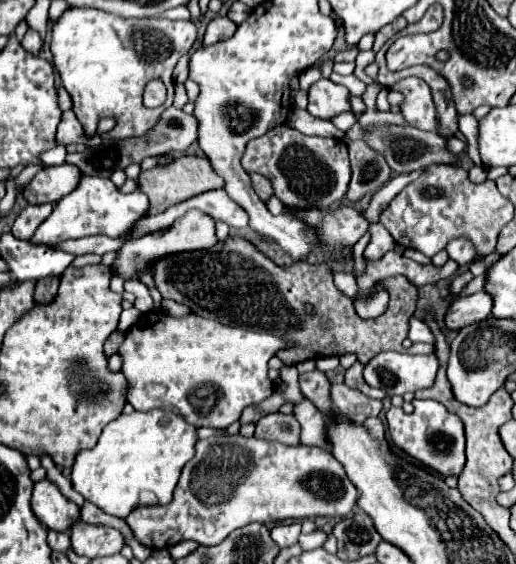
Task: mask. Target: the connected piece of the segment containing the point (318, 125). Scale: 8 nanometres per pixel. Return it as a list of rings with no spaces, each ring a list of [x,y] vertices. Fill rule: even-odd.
[[[294,109],[290,115],[288,115],[288,125],[298,129],[300,133],[304,135],[320,135],[320,137],[334,137],[334,139],[344,139],[346,135],[346,129],[356,121],[354,113],[352,111],[344,111],[340,115],[332,119],[316,119],[312,117],[308,111],[304,109]],[[344,121],[344,125],[340,125]]]

